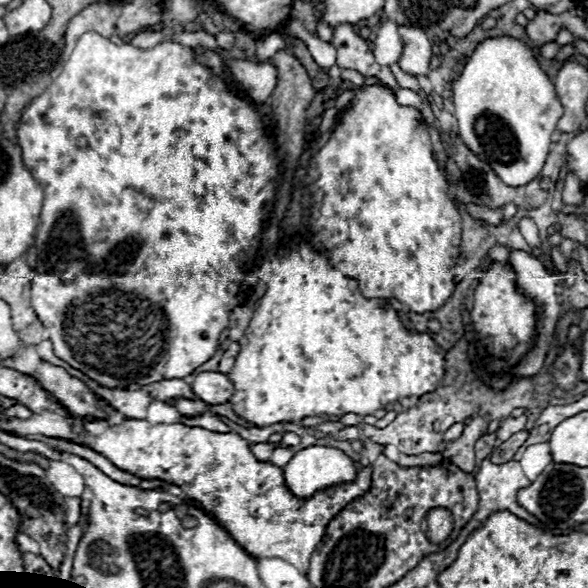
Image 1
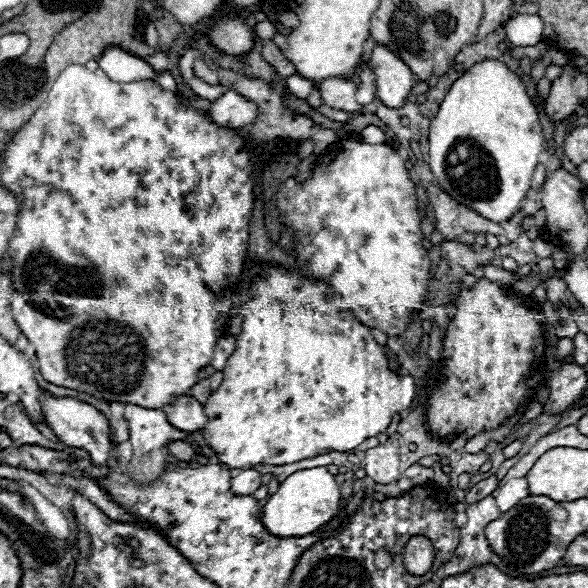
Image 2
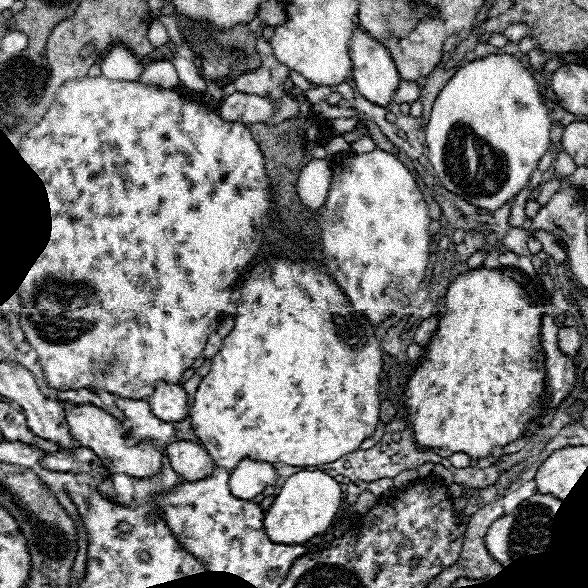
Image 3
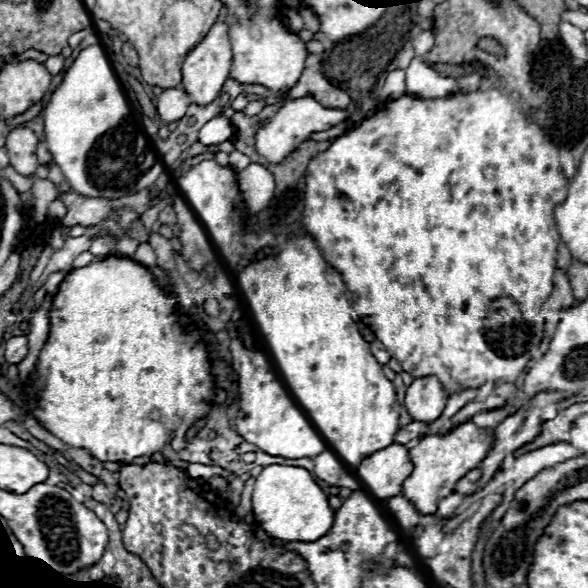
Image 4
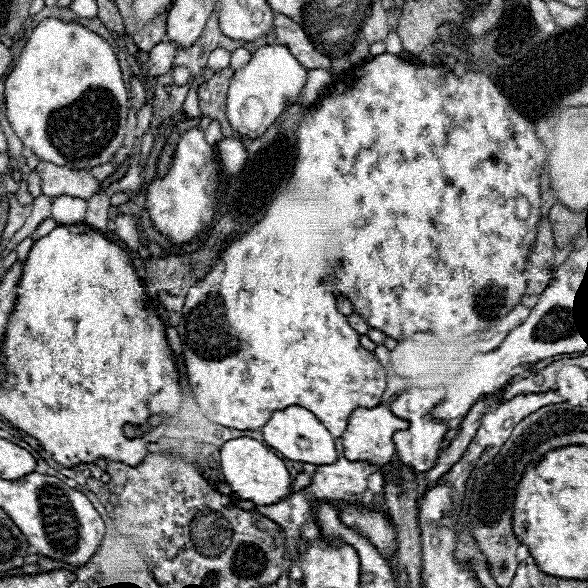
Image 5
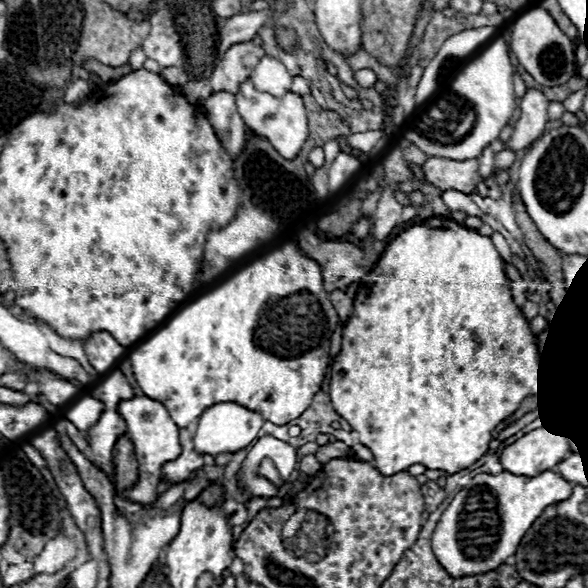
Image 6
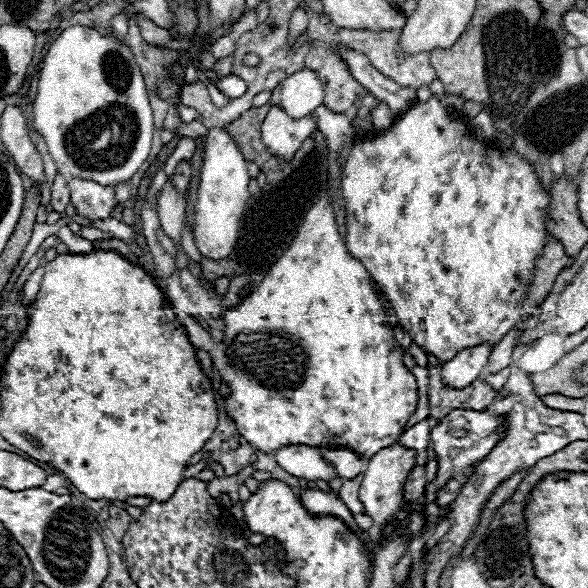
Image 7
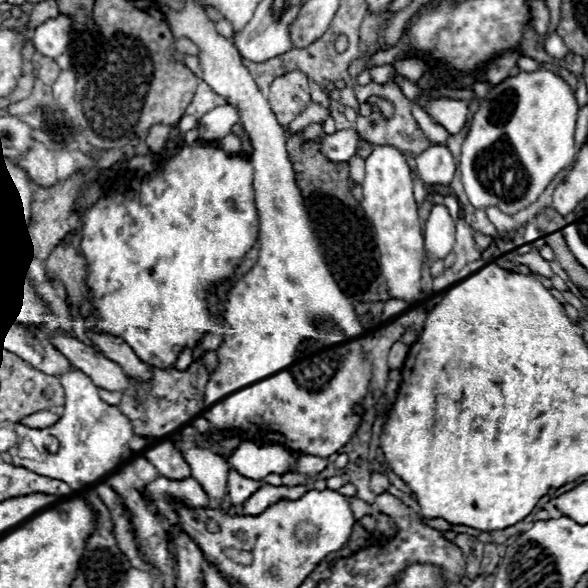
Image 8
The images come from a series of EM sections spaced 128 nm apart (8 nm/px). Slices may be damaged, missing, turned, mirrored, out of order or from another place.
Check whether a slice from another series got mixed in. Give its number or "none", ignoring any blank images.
none

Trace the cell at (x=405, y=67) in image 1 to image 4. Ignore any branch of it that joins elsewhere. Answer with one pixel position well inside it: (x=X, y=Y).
(x=205, y=67)

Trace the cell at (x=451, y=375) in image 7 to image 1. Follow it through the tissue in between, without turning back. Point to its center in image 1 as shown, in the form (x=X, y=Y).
(x=213, y=388)

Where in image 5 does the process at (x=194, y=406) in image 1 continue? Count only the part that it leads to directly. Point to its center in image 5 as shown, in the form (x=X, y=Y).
(x=367, y=441)

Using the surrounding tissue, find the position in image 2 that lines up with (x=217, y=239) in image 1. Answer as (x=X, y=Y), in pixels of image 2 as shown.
(x=193, y=267)

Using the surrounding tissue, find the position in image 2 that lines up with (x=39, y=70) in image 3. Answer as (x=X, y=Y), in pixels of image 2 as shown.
(x=40, y=68)

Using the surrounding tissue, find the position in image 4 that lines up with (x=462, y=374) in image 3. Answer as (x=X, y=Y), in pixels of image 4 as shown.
(x=135, y=370)

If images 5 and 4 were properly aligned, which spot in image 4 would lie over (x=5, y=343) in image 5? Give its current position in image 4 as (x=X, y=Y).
(x=32, y=361)

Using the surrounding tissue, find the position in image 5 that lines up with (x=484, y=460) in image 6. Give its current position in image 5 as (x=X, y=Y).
(x=49, y=463)

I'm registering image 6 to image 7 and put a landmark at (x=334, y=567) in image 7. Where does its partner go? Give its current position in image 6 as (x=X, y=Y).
(x=198, y=524)

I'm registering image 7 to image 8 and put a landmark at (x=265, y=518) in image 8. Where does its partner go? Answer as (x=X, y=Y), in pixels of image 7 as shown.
(x=324, y=509)

